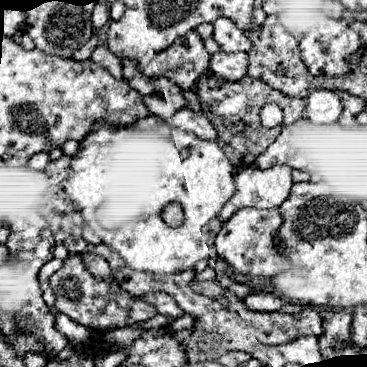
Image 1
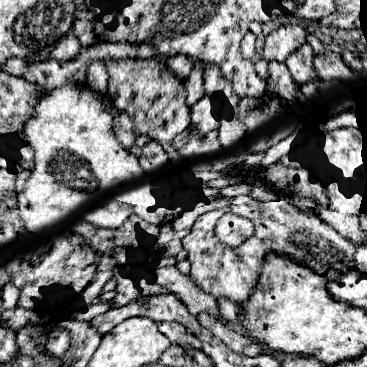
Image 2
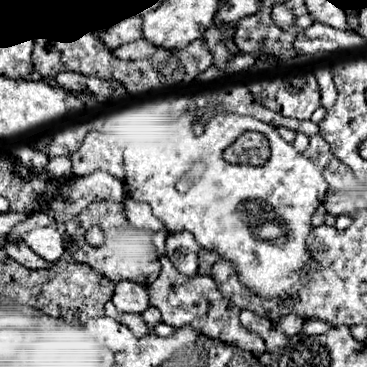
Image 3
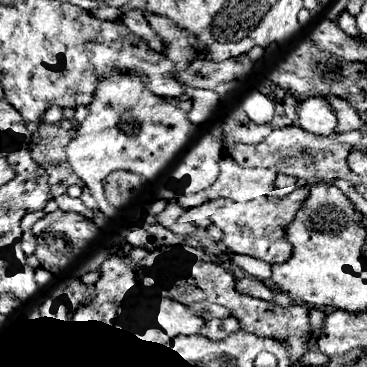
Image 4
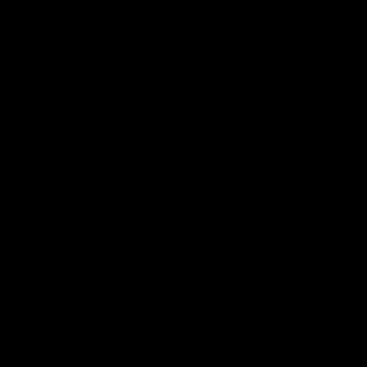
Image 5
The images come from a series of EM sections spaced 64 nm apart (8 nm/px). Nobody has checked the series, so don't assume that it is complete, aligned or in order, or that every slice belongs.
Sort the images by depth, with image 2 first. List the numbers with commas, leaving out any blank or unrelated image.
2, 3, 4, 1

